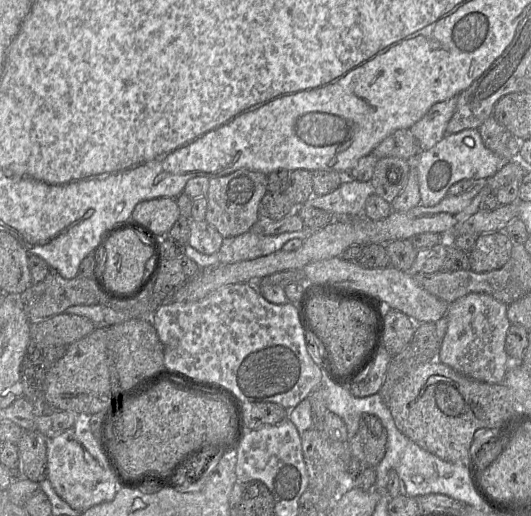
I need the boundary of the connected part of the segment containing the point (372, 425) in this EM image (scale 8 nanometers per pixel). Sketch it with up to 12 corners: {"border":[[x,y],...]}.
{"border":[[373,415],[362,418],[348,441],[368,467],[383,459],[386,429]]}

